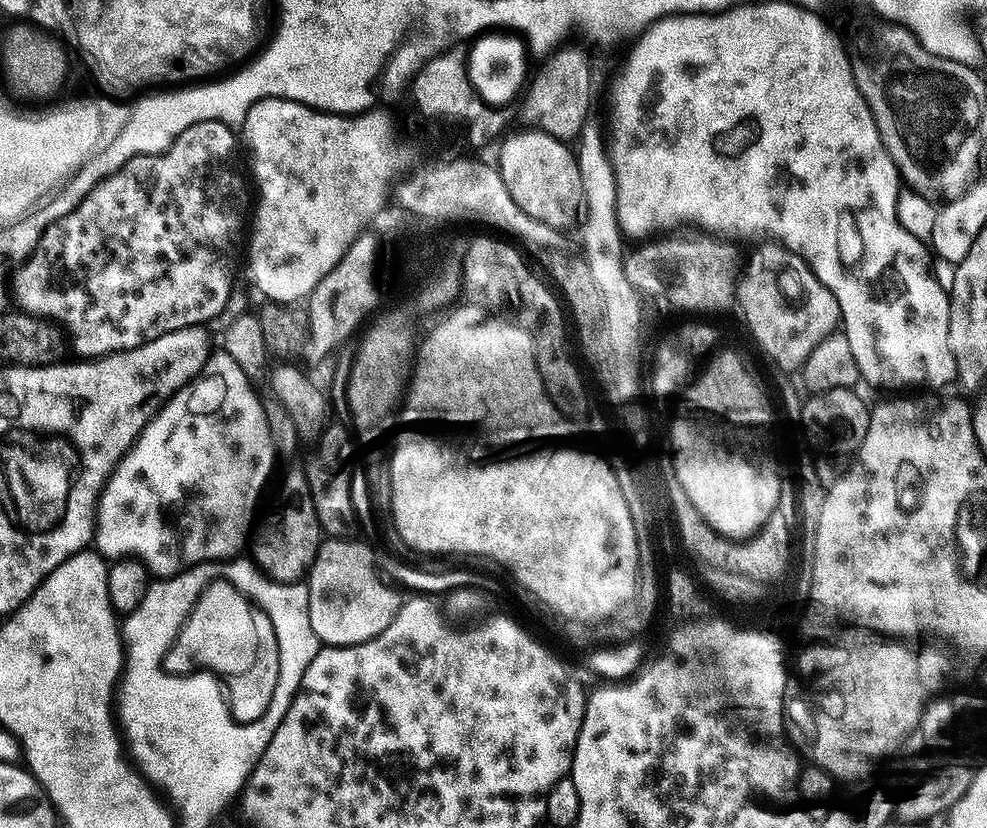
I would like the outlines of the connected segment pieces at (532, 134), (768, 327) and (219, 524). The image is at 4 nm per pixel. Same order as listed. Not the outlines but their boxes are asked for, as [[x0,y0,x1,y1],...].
[[498,130,587,230],[738,242,841,373],[94,350,278,578]]

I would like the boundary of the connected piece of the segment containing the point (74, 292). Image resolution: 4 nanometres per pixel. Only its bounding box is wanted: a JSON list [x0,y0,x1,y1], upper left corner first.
[11,120,250,358]

